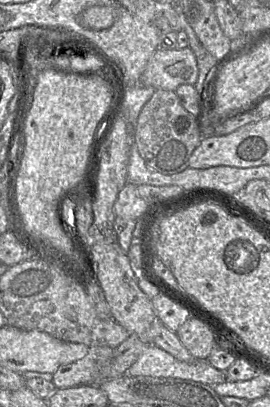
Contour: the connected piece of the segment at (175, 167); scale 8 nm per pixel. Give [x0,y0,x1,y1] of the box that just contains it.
[133,89,203,175]

